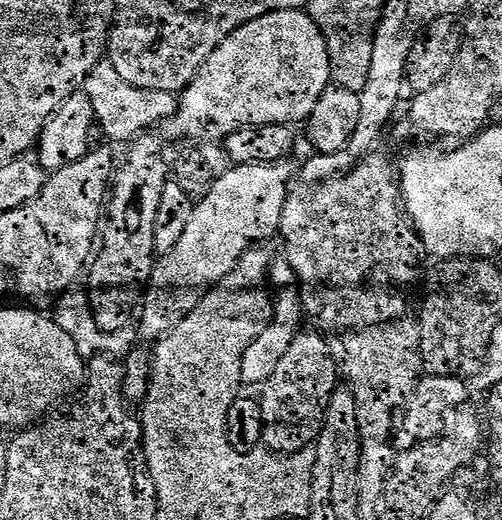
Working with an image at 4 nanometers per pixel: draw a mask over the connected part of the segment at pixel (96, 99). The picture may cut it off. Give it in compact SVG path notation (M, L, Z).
M101 59L82 87L90 102L94 105L94 112L98 121L99 129L110 138L113 143L124 142L123 144L135 141L141 133L149 131L152 126L162 120L173 119L179 106L177 95L168 92L161 92L157 89L135 88L128 84L122 76L115 71L112 62L108 59Z

